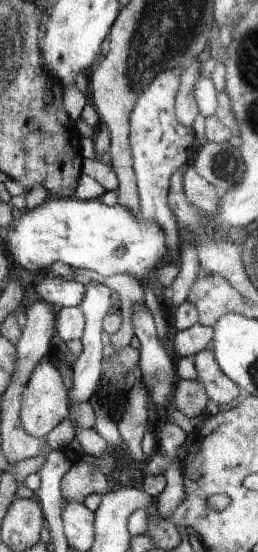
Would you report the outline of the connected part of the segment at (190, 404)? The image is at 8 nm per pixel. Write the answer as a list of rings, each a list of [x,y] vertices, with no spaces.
[[[181,379],[174,391],[172,409],[178,409],[187,417],[194,418],[206,414],[208,397],[199,380]]]

